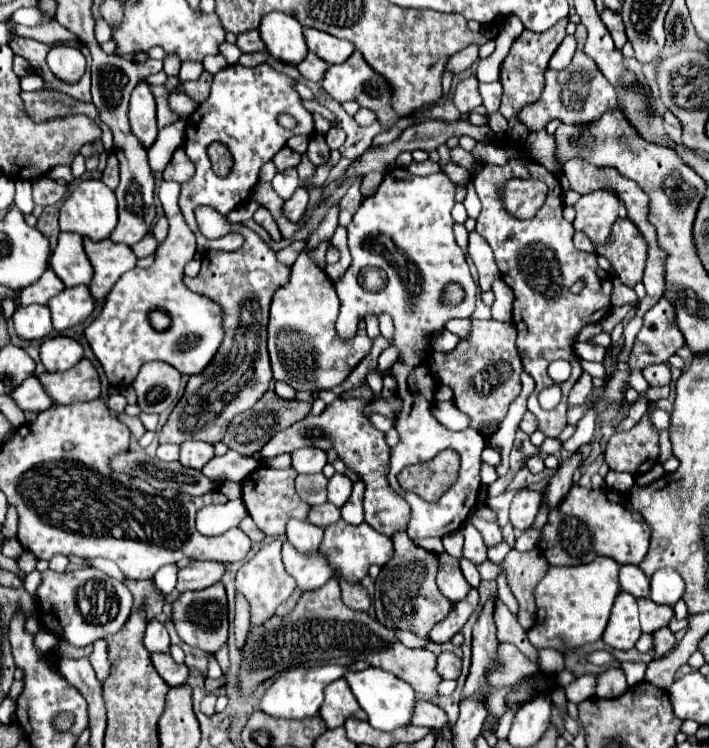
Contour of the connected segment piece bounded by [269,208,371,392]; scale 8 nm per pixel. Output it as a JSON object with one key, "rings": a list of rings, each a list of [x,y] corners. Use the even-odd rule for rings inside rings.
{"rings":[[[331,208],[329,214],[325,216],[325,220],[321,222],[319,230],[315,234],[309,236],[307,240],[307,250],[297,258],[297,262],[293,264],[291,268],[291,280],[287,286],[279,288],[273,296],[273,302],[271,302],[271,316],[269,316],[269,356],[271,356],[271,368],[273,368],[273,378],[275,380],[283,380],[287,384],[291,384],[295,390],[327,390],[327,388],[333,388],[337,384],[341,384],[349,372],[357,366],[357,362],[361,358],[365,358],[371,350],[371,340],[367,338],[367,332],[365,332],[365,324],[361,322],[359,324],[359,330],[353,338],[347,338],[343,340],[337,330],[335,330],[335,322],[337,322],[337,316],[339,316],[339,298],[335,294],[335,288],[333,288],[333,280],[317,266],[309,260],[307,252],[311,248],[315,248],[321,240],[329,240],[337,228],[337,214],[339,214],[339,208]]]}

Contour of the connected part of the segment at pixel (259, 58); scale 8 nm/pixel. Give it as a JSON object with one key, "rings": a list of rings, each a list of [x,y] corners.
{"rings":[[[265,50],[265,52],[257,52],[257,54],[241,54],[239,62],[241,62],[243,66],[259,66],[259,64],[263,64],[267,58],[269,58],[269,54],[267,54],[267,50]]]}

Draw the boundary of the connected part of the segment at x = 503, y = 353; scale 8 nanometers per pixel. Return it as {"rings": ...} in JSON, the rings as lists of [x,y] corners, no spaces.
{"rings":[[[473,320],[471,334],[461,340],[453,352],[431,352],[429,356],[431,376],[453,390],[455,406],[471,418],[475,428],[483,422],[503,420],[511,400],[521,392],[521,364],[515,336],[517,330],[513,328],[513,322]]]}

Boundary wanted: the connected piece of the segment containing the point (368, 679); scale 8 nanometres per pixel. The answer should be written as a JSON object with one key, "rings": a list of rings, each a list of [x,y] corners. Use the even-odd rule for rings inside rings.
{"rings":[[[369,667],[368,670],[361,672],[345,672],[345,680],[351,686],[353,696],[357,698],[359,706],[367,712],[367,722],[381,732],[391,732],[395,728],[407,726],[411,720],[411,710],[415,702],[415,692],[409,684],[393,676],[391,672],[385,672],[381,668]]]}

